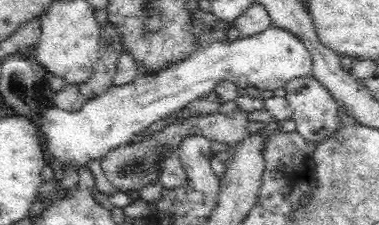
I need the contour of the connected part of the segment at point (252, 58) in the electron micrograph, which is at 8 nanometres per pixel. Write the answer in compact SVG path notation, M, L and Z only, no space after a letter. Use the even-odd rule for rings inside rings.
M274 25L260 34L240 36L232 42L224 35L216 41L210 39L196 54L166 70L139 76L125 86L112 86L97 98L86 101L79 112L66 112L54 105L48 108L41 116L39 127L44 157L48 166L52 158L56 158L60 166L81 166L83 171L78 174L84 174L92 159L102 160L105 154L127 144L134 135L152 124L182 111L190 102L212 95L221 83L231 83L242 90L254 87L258 91L275 91L285 88L293 79L311 75L311 72L312 58L304 44L294 34Z

